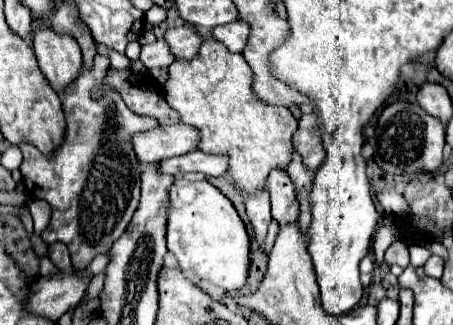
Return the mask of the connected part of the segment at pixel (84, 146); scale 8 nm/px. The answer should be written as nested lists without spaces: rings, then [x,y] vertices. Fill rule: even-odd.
[[[95,57],[93,69],[87,71],[83,69],[79,79],[73,81],[65,91],[63,91],[63,109],[65,109],[65,119],[67,119],[67,133],[63,145],[55,151],[55,155],[49,159],[47,155],[35,151],[33,145],[23,143],[23,165],[21,165],[21,175],[27,191],[35,199],[45,199],[51,205],[51,221],[41,233],[45,243],[65,243],[69,247],[71,259],[73,259],[73,269],[83,271],[89,267],[95,255],[107,253],[111,245],[125,233],[137,205],[139,205],[139,167],[137,167],[137,157],[131,147],[131,137],[139,131],[149,131],[157,127],[159,123],[151,117],[139,117],[133,111],[129,111],[123,103],[123,99],[117,95],[117,91],[107,91],[99,101],[91,99],[91,89],[99,87],[105,73],[109,69],[109,59],[107,57]]]

